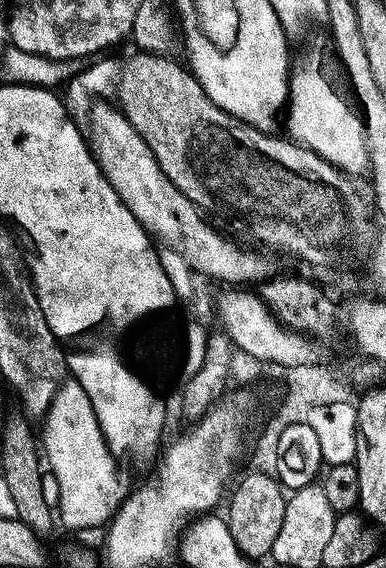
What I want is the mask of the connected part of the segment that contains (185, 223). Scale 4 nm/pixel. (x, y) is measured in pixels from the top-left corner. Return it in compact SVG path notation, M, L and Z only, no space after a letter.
M101 101L92 108L92 115L91 141L95 146L101 171L115 193L119 193L127 209L131 209L131 213L150 235L160 242L162 239L171 247L169 249L172 252L182 255L198 276L210 275L221 283L231 283L227 285L264 285L274 278L273 263L269 260L272 258L268 254L257 249L246 249L228 234L220 235L203 212L194 203L187 201L187 197L183 197L183 193L175 187L171 177L167 177L155 153L149 148L147 141L143 141L135 125L131 125L120 106L112 107L109 101Z

